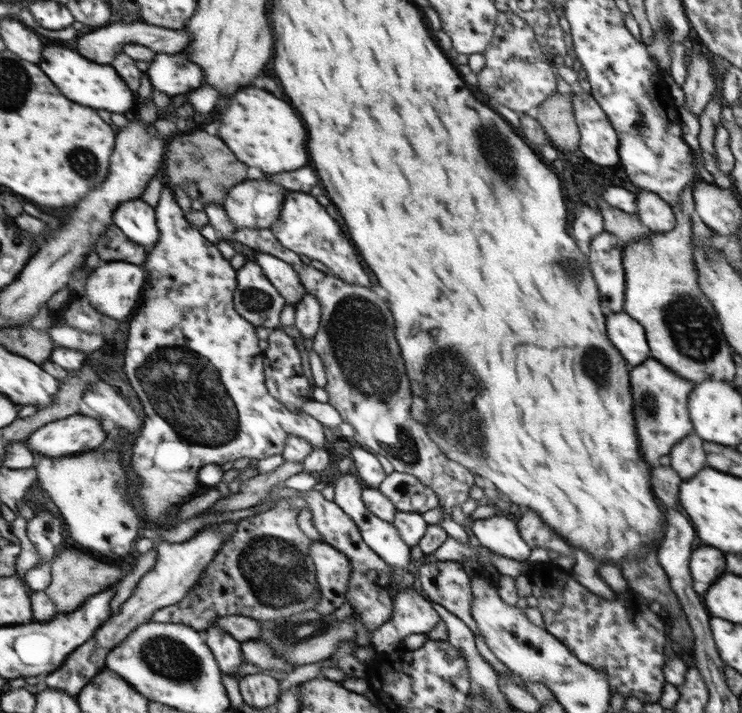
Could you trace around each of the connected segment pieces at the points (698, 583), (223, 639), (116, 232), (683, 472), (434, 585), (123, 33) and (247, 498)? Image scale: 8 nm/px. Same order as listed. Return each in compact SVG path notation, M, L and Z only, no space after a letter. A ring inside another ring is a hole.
M705 546L705 548L697 548L691 552L689 574L693 578L693 590L697 594L703 594L723 570L725 570L725 562L719 550Z
M219 627L209 628L204 634L206 635L209 647L212 648L220 664L222 672L240 682L242 676L236 674L238 674L241 664L244 663L241 642L227 633L227 631L219 629Z
M112 224L96 244L97 254L109 262L125 260L133 264L143 264L147 260L147 250L149 248L131 242L116 224Z
M694 432L681 439L668 452L671 467L680 480L691 479L707 466L707 453L701 450L701 439Z
M451 560L429 562L429 564L422 564L414 576L416 577L416 588L422 591L429 601L440 604L447 612L461 620L473 635L479 635L479 630L475 626L476 622L471 616L470 578L465 574L460 563Z
M143 20L137 23L127 23L120 21L111 23L108 26L101 28L94 28L91 34L85 34L83 38L77 40L77 50L85 52L85 56L89 56L89 60L97 60L99 64L111 64L115 60L117 54L123 53L123 46L125 44L139 44L151 48L155 55L169 54L175 55L183 53L187 49L187 45L193 41L191 32L182 30L172 30L169 28L162 28L144 22Z
M283 461L274 471L257 474L240 483L240 492L229 495L213 504L211 510L217 513L233 512L249 507L254 507L267 497L270 488L278 482L283 482L293 474L302 472L302 464L298 462Z

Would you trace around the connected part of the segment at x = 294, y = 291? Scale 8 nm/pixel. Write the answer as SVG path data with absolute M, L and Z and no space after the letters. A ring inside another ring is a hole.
M253 251L255 264L261 267L267 280L276 288L284 302L293 307L304 297L304 285L301 284L300 275L292 265L279 260L271 253Z

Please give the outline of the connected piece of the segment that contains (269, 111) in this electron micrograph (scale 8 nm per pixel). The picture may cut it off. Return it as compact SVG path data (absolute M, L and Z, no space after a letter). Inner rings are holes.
M243 88L229 100L229 108L221 110L219 116L221 138L233 148L241 163L259 168L263 174L289 172L307 166L305 152L305 130L293 108L283 100L277 100L265 90Z

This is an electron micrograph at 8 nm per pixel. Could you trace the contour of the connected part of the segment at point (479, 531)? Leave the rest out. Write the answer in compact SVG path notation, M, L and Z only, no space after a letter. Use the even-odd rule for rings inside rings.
M502 514L473 520L471 533L481 546L495 552L495 555L521 562L527 562L527 558L533 556L533 547L520 536L518 522Z

